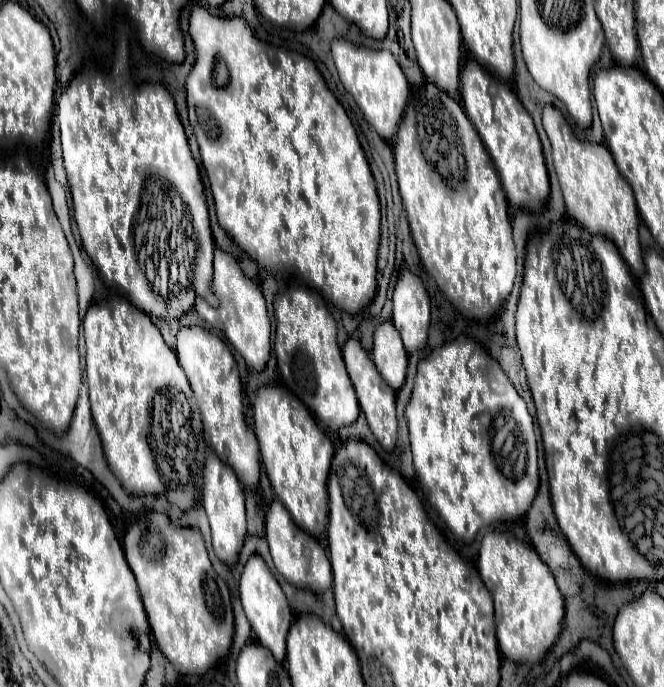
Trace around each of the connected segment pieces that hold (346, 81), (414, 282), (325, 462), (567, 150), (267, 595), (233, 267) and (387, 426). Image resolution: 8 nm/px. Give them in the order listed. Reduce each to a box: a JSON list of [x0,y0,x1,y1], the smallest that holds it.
[[331,38,409,140],[393,270,431,352],[253,386,333,538],[543,104,645,278],[239,554,293,662],[195,248,271,370],[343,338,397,452]]

